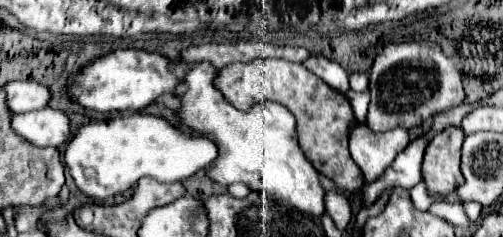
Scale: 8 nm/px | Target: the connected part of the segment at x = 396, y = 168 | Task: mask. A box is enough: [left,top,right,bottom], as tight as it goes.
[362,134,430,206]

